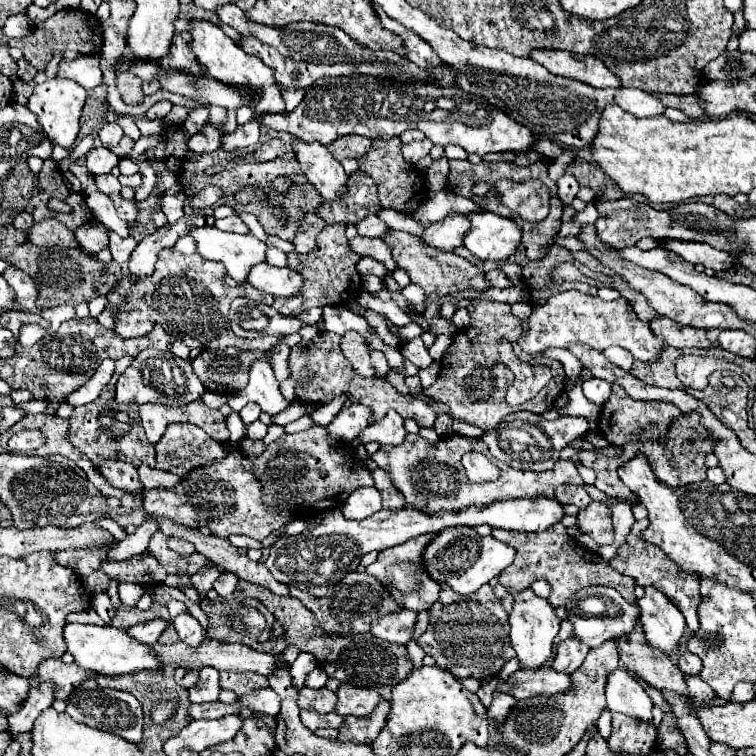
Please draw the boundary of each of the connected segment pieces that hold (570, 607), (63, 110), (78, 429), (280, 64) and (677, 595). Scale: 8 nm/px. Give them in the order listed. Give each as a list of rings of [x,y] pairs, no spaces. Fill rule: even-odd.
[[[586,586],[586,588],[578,590],[578,592],[570,598],[570,602],[566,602],[566,610],[568,610],[568,620],[570,620],[572,626],[574,626],[572,638],[576,638],[576,640],[580,640],[580,642],[586,642],[590,648],[596,648],[596,646],[602,644],[604,640],[620,638],[620,636],[628,634],[628,632],[634,628],[636,618],[640,616],[638,606],[626,602],[620,592],[616,592],[614,588],[606,588],[606,586]],[[588,598],[598,598],[598,600],[602,602],[602,612],[598,612],[598,614],[586,612],[586,610],[582,608],[582,604],[584,604],[584,600],[588,600]]]
[[[52,78],[52,80],[46,80],[46,82],[34,86],[34,92],[28,98],[26,106],[38,116],[38,122],[44,128],[44,132],[52,144],[70,148],[78,136],[78,120],[80,120],[84,102],[86,102],[86,88],[82,88],[80,84],[76,84],[72,80]]]
[[[120,358],[116,360],[116,372],[110,380],[110,384],[102,390],[102,394],[84,406],[78,406],[72,416],[70,416],[70,436],[68,440],[80,450],[84,452],[94,466],[98,466],[102,462],[102,458],[122,458],[126,462],[146,462],[150,466],[156,464],[156,450],[154,444],[148,442],[142,424],[140,424],[140,416],[138,416],[138,406],[136,404],[118,404],[114,400],[114,386],[116,380],[120,378],[120,374],[130,366],[134,358]]]
[[[242,36],[240,42],[242,50],[260,58],[266,66],[270,66],[274,70],[274,78],[278,84],[290,88],[290,86],[300,86],[300,88],[308,88],[310,84],[314,84],[318,78],[326,78],[326,76],[342,76],[342,74],[352,74],[354,66],[352,64],[336,64],[336,66],[314,66],[314,64],[302,64],[302,62],[294,62],[288,60],[284,56],[280,56],[280,52],[268,44],[262,44],[260,40],[252,38],[252,36]]]
[[[640,520],[634,522],[630,534],[626,536],[626,542],[622,544],[618,556],[610,562],[610,566],[626,576],[636,578],[636,582],[640,586],[654,586],[656,590],[662,590],[662,594],[666,594],[666,598],[670,598],[674,602],[674,606],[678,606],[678,610],[684,614],[686,624],[692,632],[698,630],[698,614],[696,614],[696,606],[700,602],[700,578],[694,578],[694,574],[686,574],[684,570],[678,570],[678,564],[672,562],[670,558],[666,558],[666,554],[662,554],[662,550],[658,550],[658,546],[646,542],[640,538],[640,532],[644,532],[648,526],[648,520]]]

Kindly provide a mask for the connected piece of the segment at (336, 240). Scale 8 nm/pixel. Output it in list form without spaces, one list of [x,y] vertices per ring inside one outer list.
[[[334,224],[326,226],[318,234],[318,242],[312,252],[308,254],[298,254],[290,252],[288,254],[288,268],[298,270],[302,278],[306,278],[302,290],[294,294],[294,298],[274,298],[272,308],[282,312],[284,316],[296,316],[302,310],[308,310],[312,306],[334,306],[334,304],[346,304],[350,298],[354,298],[360,292],[360,274],[356,270],[358,260],[362,258],[360,254],[354,254],[348,248],[348,238],[344,234],[346,226]]]

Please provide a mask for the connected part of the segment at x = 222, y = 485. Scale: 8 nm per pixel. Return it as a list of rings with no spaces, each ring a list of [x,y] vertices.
[[[242,438],[238,442],[226,442],[224,458],[190,470],[190,474],[186,474],[186,478],[182,478],[178,482],[178,486],[174,486],[174,490],[162,490],[162,488],[146,490],[144,492],[146,494],[144,510],[148,514],[146,522],[140,524],[132,532],[132,536],[118,542],[108,552],[108,560],[124,560],[124,558],[142,554],[148,548],[150,536],[154,534],[154,530],[158,530],[158,518],[168,518],[168,520],[178,522],[188,528],[210,528],[210,532],[214,536],[226,538],[226,540],[232,534],[244,534],[254,540],[264,540],[276,528],[280,528],[294,514],[294,510],[274,512],[272,508],[264,508],[262,494],[260,494],[262,486],[252,474],[254,456],[244,452],[244,448],[240,444],[258,444],[258,452],[262,452],[266,448],[262,440],[250,440],[250,438]]]

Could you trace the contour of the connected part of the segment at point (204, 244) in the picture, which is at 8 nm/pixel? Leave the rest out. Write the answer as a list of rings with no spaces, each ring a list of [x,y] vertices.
[[[202,226],[202,228],[192,228],[188,236],[194,238],[196,252],[202,254],[202,258],[224,262],[228,274],[238,284],[244,284],[246,274],[254,264],[264,262],[268,250],[266,244],[258,240],[252,232],[228,234],[216,230],[214,226]]]

